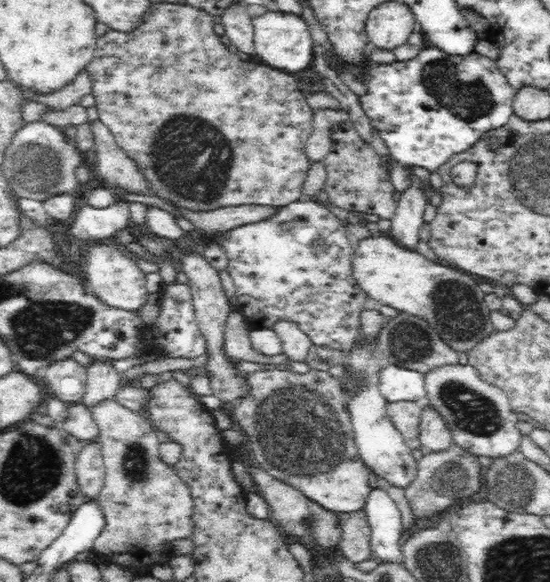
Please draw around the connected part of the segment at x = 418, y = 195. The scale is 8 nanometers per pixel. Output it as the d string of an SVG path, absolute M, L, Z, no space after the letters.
M416 177L415 183L417 183L416 188L401 195L394 216L390 219L392 227L389 231L390 235L395 237L394 241L397 244L414 253L418 251L420 230L425 223L423 220L424 209L428 200L425 191L418 189L424 184Z

